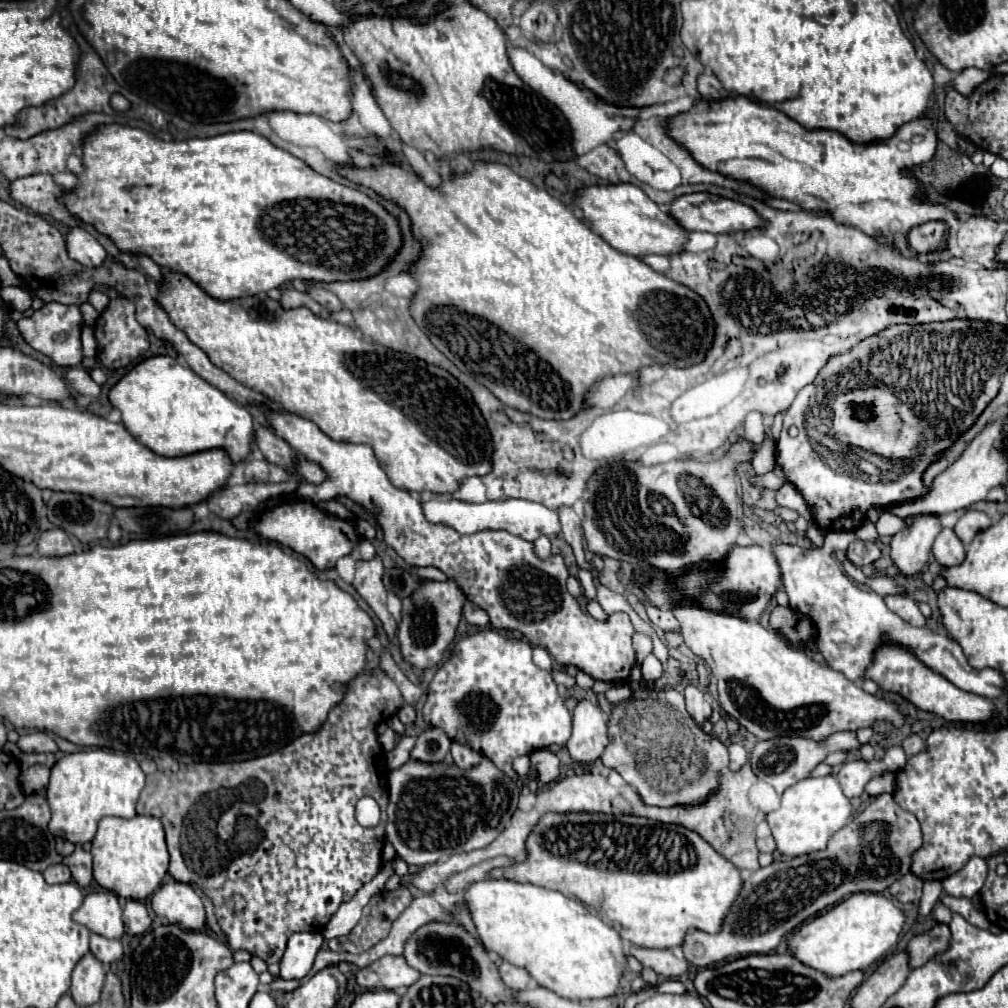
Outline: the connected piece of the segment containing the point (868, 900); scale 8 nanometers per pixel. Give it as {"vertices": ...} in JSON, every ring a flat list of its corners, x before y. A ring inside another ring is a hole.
{"vertices":[[854,893,836,907,802,925,798,933,792,935,790,949,804,965,830,977,864,971,896,947,904,921,904,913,884,893]]}

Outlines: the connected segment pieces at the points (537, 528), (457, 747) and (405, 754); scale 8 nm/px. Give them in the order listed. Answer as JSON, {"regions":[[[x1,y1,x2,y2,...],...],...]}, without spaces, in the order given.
{"regions":[[[454,497,430,499,430,501,422,501,422,511,430,523,448,525,448,527,456,529,460,535,472,535,472,533,480,533,486,529,492,529,492,531,504,529,504,531,518,535,530,543,536,541,540,535,546,535,546,537,560,535,558,513,550,511,548,507,544,507,540,503,532,503,532,501,524,501,524,499,484,501,484,503,468,503,468,501,460,501]],[[452,743,452,757,454,757,454,763,458,767,464,767,464,769,474,767,480,761,480,757,478,757,476,751,472,751,470,747,460,745,460,743]],[[402,735,400,741,396,743,396,747,386,753,386,761,388,761,388,769,396,769,400,765,404,765,408,759,410,759,410,751,414,749,416,745,416,737,410,737,410,735]]]}

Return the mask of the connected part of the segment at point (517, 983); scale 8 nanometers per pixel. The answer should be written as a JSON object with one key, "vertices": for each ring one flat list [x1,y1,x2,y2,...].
{"vertices":[[502,963,500,965,500,979,504,981,504,985,510,989,510,991,522,991,522,989,526,989,526,985,528,985,528,981,530,981,530,975,524,971,524,969,520,969,520,967,514,967,514,965,510,965,510,963]]}

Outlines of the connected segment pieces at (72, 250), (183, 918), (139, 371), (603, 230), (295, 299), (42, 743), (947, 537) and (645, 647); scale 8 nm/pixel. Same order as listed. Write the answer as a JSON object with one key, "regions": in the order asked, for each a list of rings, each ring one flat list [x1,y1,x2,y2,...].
{"regions":[[[74,227,70,231,66,245,68,245,70,259,74,259,74,261,78,261,78,263,82,263,84,267,90,267,90,269,102,267,106,257,108,257,104,247,82,227]],[[164,883,152,895,152,909,180,929,200,931,204,927,204,903,186,883]],[[168,355,150,357,138,363,128,375,124,375,110,389,108,399,116,409,122,411,122,421,128,427,128,431,136,435,140,443,144,443,148,449,156,451,162,457,182,457,182,455,192,455,192,453,206,451,206,449,224,449,230,455,232,463,240,463,252,453,254,443,256,443,254,419,250,411,244,405,226,397,220,389,216,389,208,381,204,381,188,365]],[[610,183,610,185,590,185,576,191,576,207,582,211,582,221,600,235,614,249,628,255,670,255,682,251,688,233,654,201,650,201,640,187,632,183]],[[286,287,282,289,282,297,280,297,280,305,282,309,296,309,296,307,308,307,314,315,320,315,322,319,328,319,330,313,320,307,320,303,316,303,308,293,300,293,294,287]],[[42,731,30,733,30,735,22,735,18,739,18,747,24,753,58,753,58,747,54,743,54,739]],[[942,529,940,535,936,537,934,545,932,545,932,553,936,557,936,561,944,567,952,567,952,565,960,565,964,561,964,545,960,543,960,539,956,539,956,533,952,529]],[[634,633,634,649,636,649,636,661,638,663,642,663,642,659,648,655,648,653,652,653,652,639,648,637,648,635,644,635,644,633]]]}

